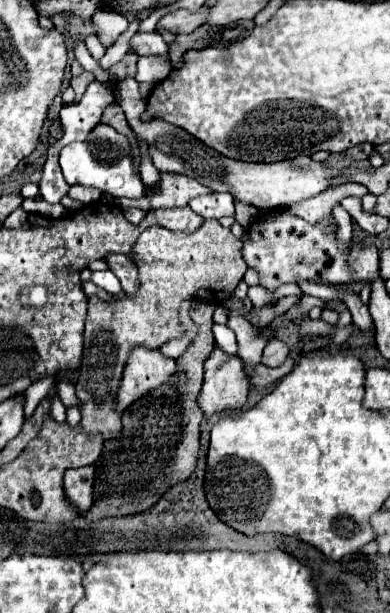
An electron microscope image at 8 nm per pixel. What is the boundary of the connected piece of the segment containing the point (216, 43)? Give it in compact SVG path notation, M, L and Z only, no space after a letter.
M236 21L234 25L206 29L198 27L190 35L176 35L176 41L170 45L170 63L174 69L182 65L182 57L186 51L192 49L204 49L204 47L226 47L238 39L244 39L252 33L254 23L252 21Z

